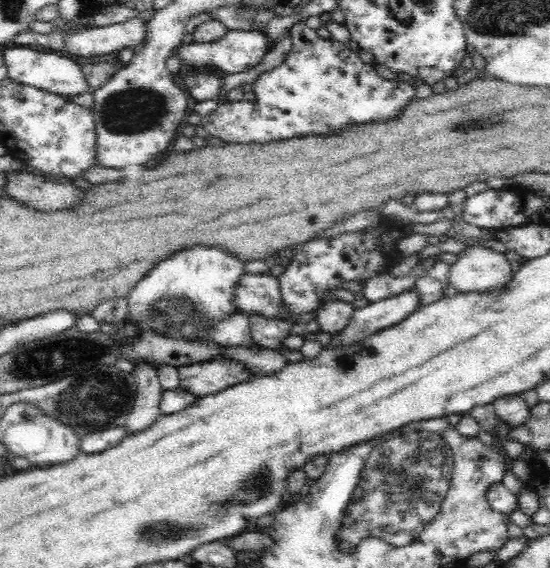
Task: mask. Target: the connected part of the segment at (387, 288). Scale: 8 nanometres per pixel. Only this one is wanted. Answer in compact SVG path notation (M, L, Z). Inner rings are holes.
M446 254L432 255L427 259L420 260L406 276L393 277L388 271L382 274L370 277L363 284L364 297L362 303L372 303L376 300L388 299L404 291L415 289L416 281L422 279L424 275L428 275L428 271L441 261L445 261L448 257Z

